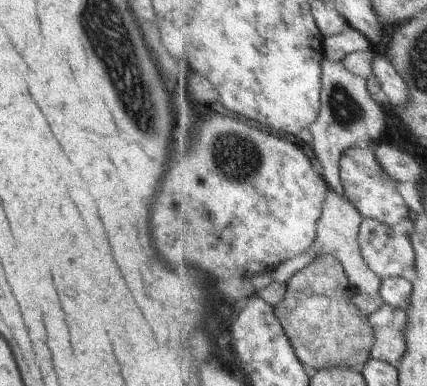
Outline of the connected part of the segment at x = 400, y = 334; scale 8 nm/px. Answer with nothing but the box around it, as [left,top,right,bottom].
[370,304,407,368]

